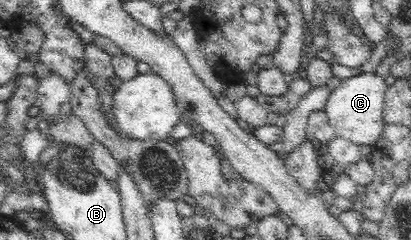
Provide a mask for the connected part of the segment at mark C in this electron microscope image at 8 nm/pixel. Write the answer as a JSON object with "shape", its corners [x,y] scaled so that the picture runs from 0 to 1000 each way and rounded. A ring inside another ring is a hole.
{"shape":[[[881,300],[864,317],[830,329],[825,358],[803,371],[786,467],[818,567],[854,583],[873,608],[915,592],[929,558],[932,442],[942,375],[934,325],[912,300]]]}

